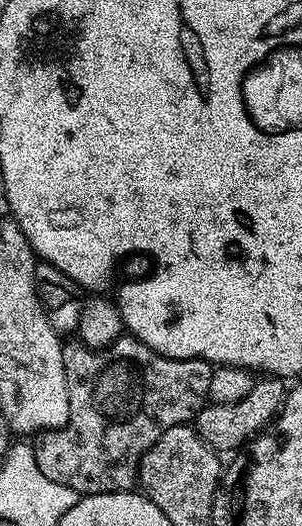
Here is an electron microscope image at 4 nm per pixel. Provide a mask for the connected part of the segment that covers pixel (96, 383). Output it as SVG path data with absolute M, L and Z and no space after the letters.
M130 334L98 350L82 342L70 343L63 345L63 361L74 408L64 428L52 428L38 437L39 444L34 445L37 466L41 466L41 474L45 474L49 482L69 486L69 490L83 496L130 492L137 484L141 458L155 445L157 438L173 426L191 424L196 414L207 407L212 365L205 360L174 360L162 356Z

